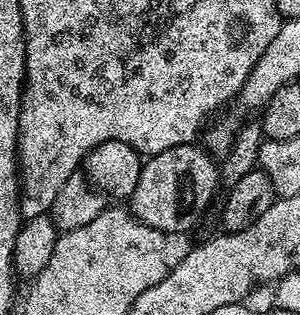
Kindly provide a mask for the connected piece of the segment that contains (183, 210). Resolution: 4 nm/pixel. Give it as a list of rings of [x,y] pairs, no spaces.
[[[196,143],[171,146],[142,163],[139,186],[127,204],[137,219],[155,230],[166,234],[189,232],[204,218],[217,188],[219,164],[204,147]]]

